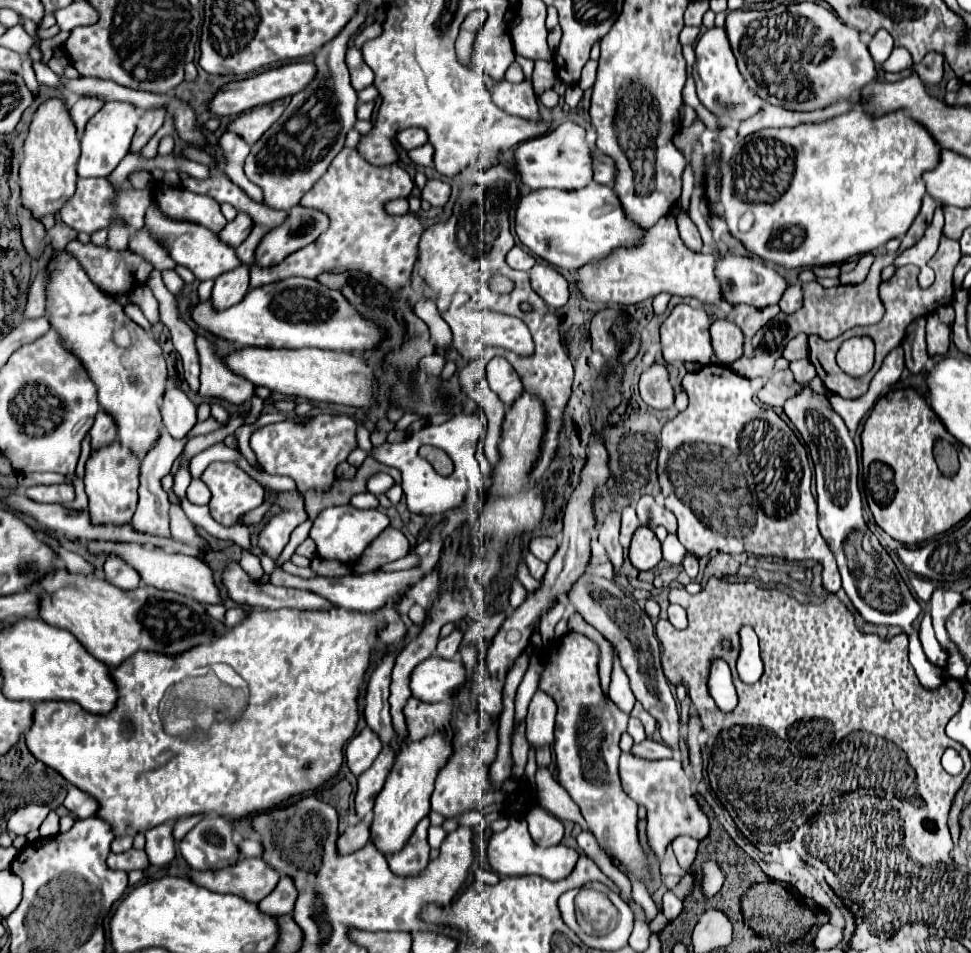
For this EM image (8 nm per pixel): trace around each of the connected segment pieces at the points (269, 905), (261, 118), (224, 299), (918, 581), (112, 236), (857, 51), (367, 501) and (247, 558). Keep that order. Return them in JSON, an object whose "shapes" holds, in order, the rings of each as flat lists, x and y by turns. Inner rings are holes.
{"shapes":[[[281,877,279,885,275,887,275,891,271,895,267,895,257,907,265,915,279,917,279,915,285,915,285,913,293,911,295,899,297,899,297,889,295,889,293,881,289,877]],[[269,103,269,105,255,107,251,111,241,113,239,117,235,117,227,125,227,131,239,135,247,145,253,145,273,125,273,121,277,121,277,117,281,117,283,109,285,107,281,103]],[[241,263,237,269,223,273,215,279,211,301,215,309,227,309,241,301,241,297,249,291,249,265]],[[911,577,909,583,911,583,911,589,913,589,915,597,917,597,919,601,925,601,925,603,927,603,929,597,933,595,933,589,935,589,933,581,929,581,929,579,921,579,921,577]],[[113,223,109,229,109,247,115,251,123,251,129,245,129,229,123,223]],[[817,3,779,5,771,11,729,11,725,33,749,87,761,99,785,109,827,107,837,99,849,99,877,77,877,67,859,33],[769,45,777,49,771,53]],[[361,493,361,495,351,497,351,505,359,509,371,509,371,507,379,507,379,501,373,493]],[[243,551,239,565,243,567,243,569,245,569,245,573,247,573,247,575,251,575,253,579,263,575,263,569,261,569,261,565,259,565,259,559,257,559,255,555,251,555,249,551]]]}

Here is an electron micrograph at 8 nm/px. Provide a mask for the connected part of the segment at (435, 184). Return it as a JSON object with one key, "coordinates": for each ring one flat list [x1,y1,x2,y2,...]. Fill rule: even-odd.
{"coordinates":[[429,179,427,185,423,187,421,199,429,201,433,207,443,207,449,201,449,195,451,195,451,187,445,181]]}

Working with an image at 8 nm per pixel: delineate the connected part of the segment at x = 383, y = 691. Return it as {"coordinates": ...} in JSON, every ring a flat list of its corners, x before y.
{"coordinates":[[397,653,383,655,377,661,375,671,369,677,367,691,365,691,365,721,367,725,381,737,383,743,395,741,391,715,389,715,389,685,391,685,391,669,395,665]]}

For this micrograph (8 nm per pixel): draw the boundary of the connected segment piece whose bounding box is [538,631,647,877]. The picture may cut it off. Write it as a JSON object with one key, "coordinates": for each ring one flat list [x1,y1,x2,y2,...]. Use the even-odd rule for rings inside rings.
{"coordinates":[[569,631,559,645,543,648,541,657,549,661,549,665,545,667,545,677,541,677,538,689,549,693,559,707,552,747,556,755,557,783,579,805,597,843,619,857,633,875,645,877,645,855,637,839,637,803,625,797,617,773,621,755,619,737,627,729,629,715,601,689,599,645,581,633]]}

